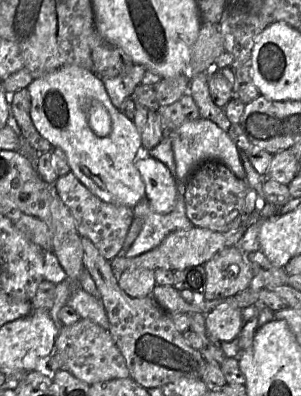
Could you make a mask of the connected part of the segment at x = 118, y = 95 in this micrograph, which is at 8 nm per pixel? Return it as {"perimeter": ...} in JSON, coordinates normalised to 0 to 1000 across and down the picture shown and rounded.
{"perimeter":[[[429,164],[385,194],[336,197],[375,265],[395,275],[415,250],[439,242],[485,182],[475,164]]]}

